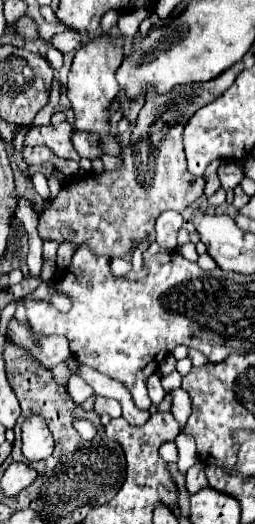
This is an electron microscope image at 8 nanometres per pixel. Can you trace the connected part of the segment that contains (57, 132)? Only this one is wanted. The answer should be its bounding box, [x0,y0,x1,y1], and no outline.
[25,122,81,162]

